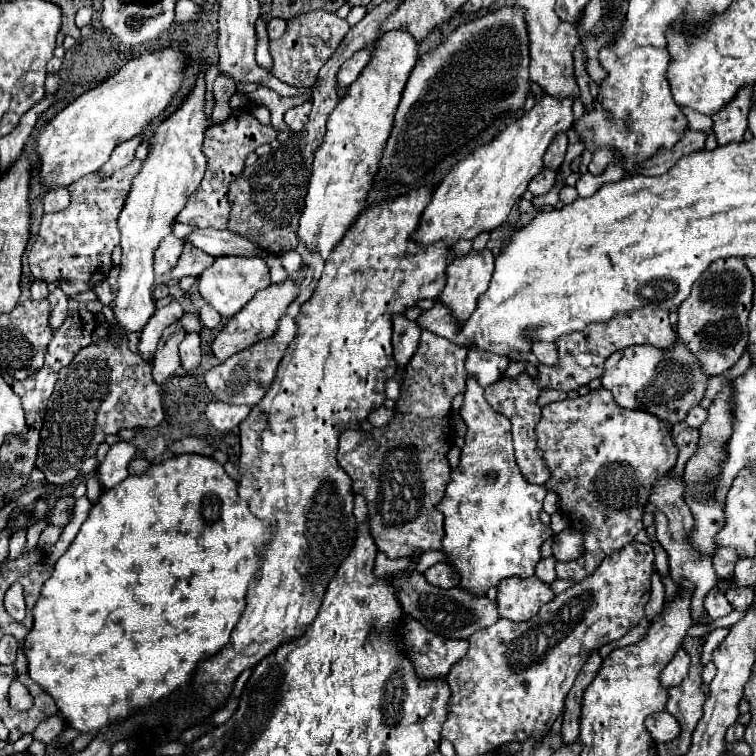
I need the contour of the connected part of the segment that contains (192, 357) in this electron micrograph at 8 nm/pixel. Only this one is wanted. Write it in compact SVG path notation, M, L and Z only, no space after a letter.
M186 333L184 341L180 343L180 363L186 371L194 371L200 365L200 337L196 333Z

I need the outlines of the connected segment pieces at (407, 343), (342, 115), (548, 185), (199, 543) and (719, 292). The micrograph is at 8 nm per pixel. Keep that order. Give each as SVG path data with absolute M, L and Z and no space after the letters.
M404 315L394 317L392 347L394 347L394 361L400 367L404 367L418 349L418 339L420 339L420 327L414 321L408 321Z
M406 29L384 33L376 41L370 65L366 65L360 77L346 89L338 107L330 113L324 143L314 153L306 207L298 227L298 241L304 243L308 251L316 251L324 259L330 257L334 245L342 241L352 221L364 209L394 123L396 107L416 61L418 45Z
M542 169L542 171L538 173L538 177L534 177L534 181L530 181L530 189L528 189L528 191L530 191L534 197L544 195L544 193L548 193L548 191L552 189L554 179L556 179L556 173L554 173L554 171Z
M176 455L166 459L164 463L150 465L144 475L126 477L114 489L104 491L98 503L92 505L90 515L82 523L76 539L70 543L66 553L56 561L50 577L42 585L40 597L32 611L34 627L26 635L24 643L30 679L36 681L54 699L54 703L58 703L58 711L72 729L80 733L102 731L112 723L124 721L126 717L138 713L140 709L158 703L160 699L170 697L174 691L192 681L200 661L214 657L230 641L230 633L238 623L246 605L244 595L248 583L256 571L256 545L262 543L270 533L268 523L250 513L246 501L238 497L236 489L238 489L236 481L232 481L226 475L224 467L216 459L204 455Z
M740 257L714 261L694 283L692 293L678 307L678 341L698 359L708 377L726 373L748 345L748 313L752 309L752 277Z

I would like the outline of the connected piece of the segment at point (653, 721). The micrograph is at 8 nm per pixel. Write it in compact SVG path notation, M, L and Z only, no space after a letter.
M660 711L660 713L650 715L646 719L646 729L650 731L650 735L656 743L670 743L680 733L678 721L668 711Z

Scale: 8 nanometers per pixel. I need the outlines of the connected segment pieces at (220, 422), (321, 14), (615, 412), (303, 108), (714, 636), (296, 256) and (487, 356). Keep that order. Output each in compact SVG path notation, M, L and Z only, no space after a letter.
M212 401L206 407L206 419L220 433L228 433L230 429L238 427L240 421L244 421L248 413L250 413L250 407L246 405L226 405L220 401Z
M310 11L302 13L302 17L290 19L284 35L276 41L270 41L270 53L274 59L272 75L292 87L312 87L314 81L318 79L318 71L338 49L348 29L350 25L346 23L346 19L340 19L334 13L326 11Z
M600 387L576 399L550 403L542 409L542 419L536 425L538 447L544 451L548 467L552 471L546 487L560 495L562 513L570 519L572 527L584 535L584 555L576 561L556 565L558 579L580 581L592 575L602 559L630 543L642 529L642 513L656 479L666 475L678 459L678 447L672 441L670 423L654 417L652 413L646 413L644 409L620 409L620 405L616 405L612 399L612 393Z
M306 101L306 103L298 105L298 107L288 109L288 111L284 113L284 121L286 121L286 125L288 125L294 133L298 133L298 131L306 125L308 115L310 115L310 101Z
M716 628L711 630L706 636L705 643L703 645L703 652L701 655L701 665L704 666L708 662L712 661L712 653L716 647L725 639L728 635L730 628Z
M296 251L284 253L284 255L280 255L280 259L282 259L282 265L286 267L288 273L294 273L294 271L298 271L298 269L302 267L302 257L300 257L300 253L296 253Z
M468 349L466 373L486 389L488 385L494 385L498 379L502 379L508 363L510 363L508 357L498 357L496 353Z

